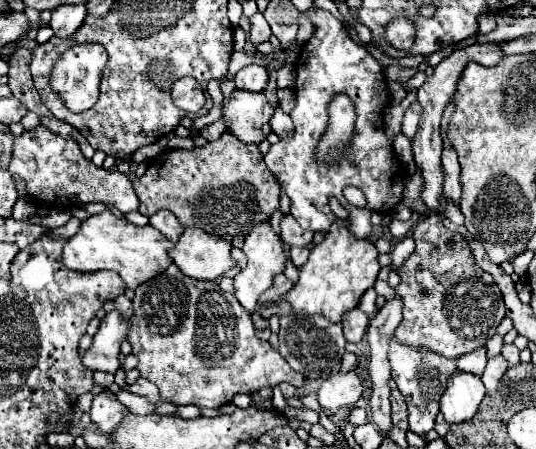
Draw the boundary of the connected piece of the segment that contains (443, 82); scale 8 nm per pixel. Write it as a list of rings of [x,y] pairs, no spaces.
[[[495,41],[457,49],[447,59],[443,59],[435,67],[435,73],[427,77],[427,81],[417,89],[417,101],[423,105],[423,121],[419,123],[419,135],[413,137],[413,153],[415,163],[421,169],[421,199],[429,215],[421,217],[413,227],[413,237],[417,243],[415,253],[397,269],[401,283],[395,287],[395,291],[403,297],[403,321],[393,335],[405,345],[429,347],[443,357],[459,357],[485,345],[495,335],[497,325],[505,317],[505,303],[497,283],[487,271],[475,265],[467,239],[461,233],[447,229],[443,223],[447,219],[447,197],[443,193],[443,143],[439,135],[441,113],[455,93],[465,65],[471,61],[479,65],[497,65],[503,61],[503,57],[505,53],[501,43]]]

